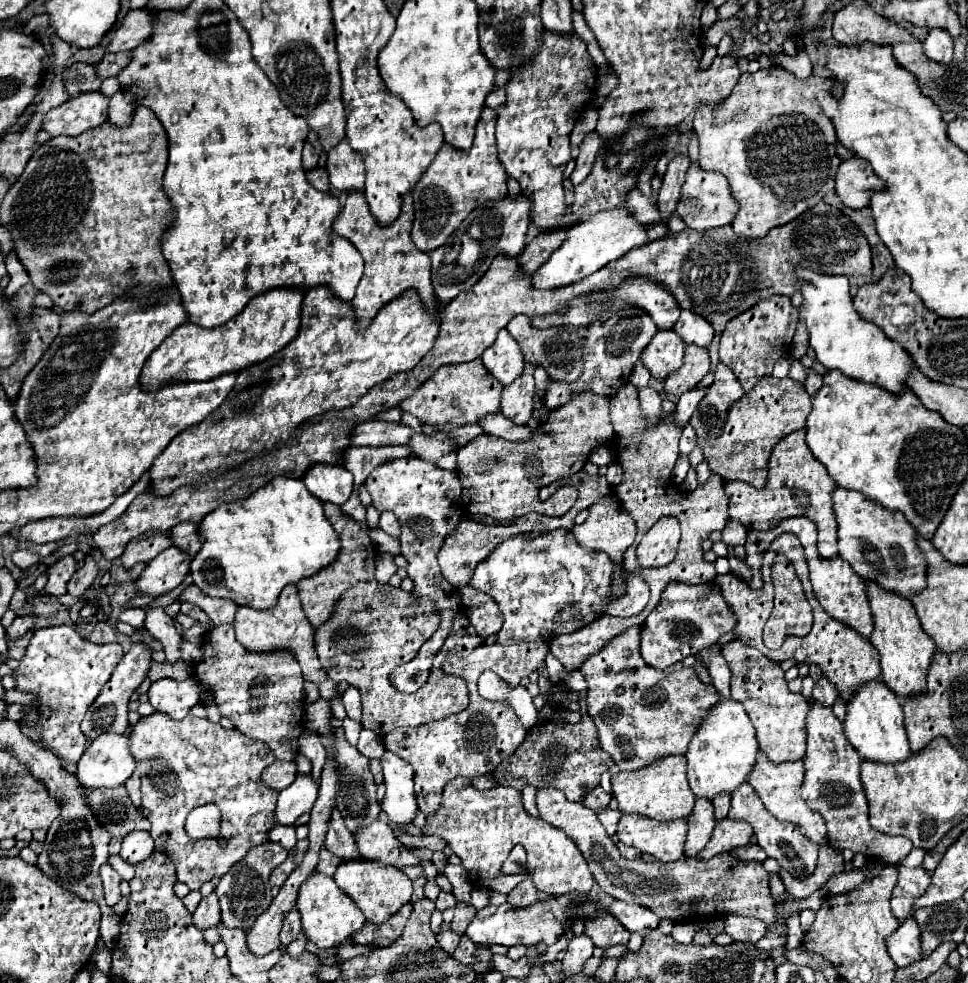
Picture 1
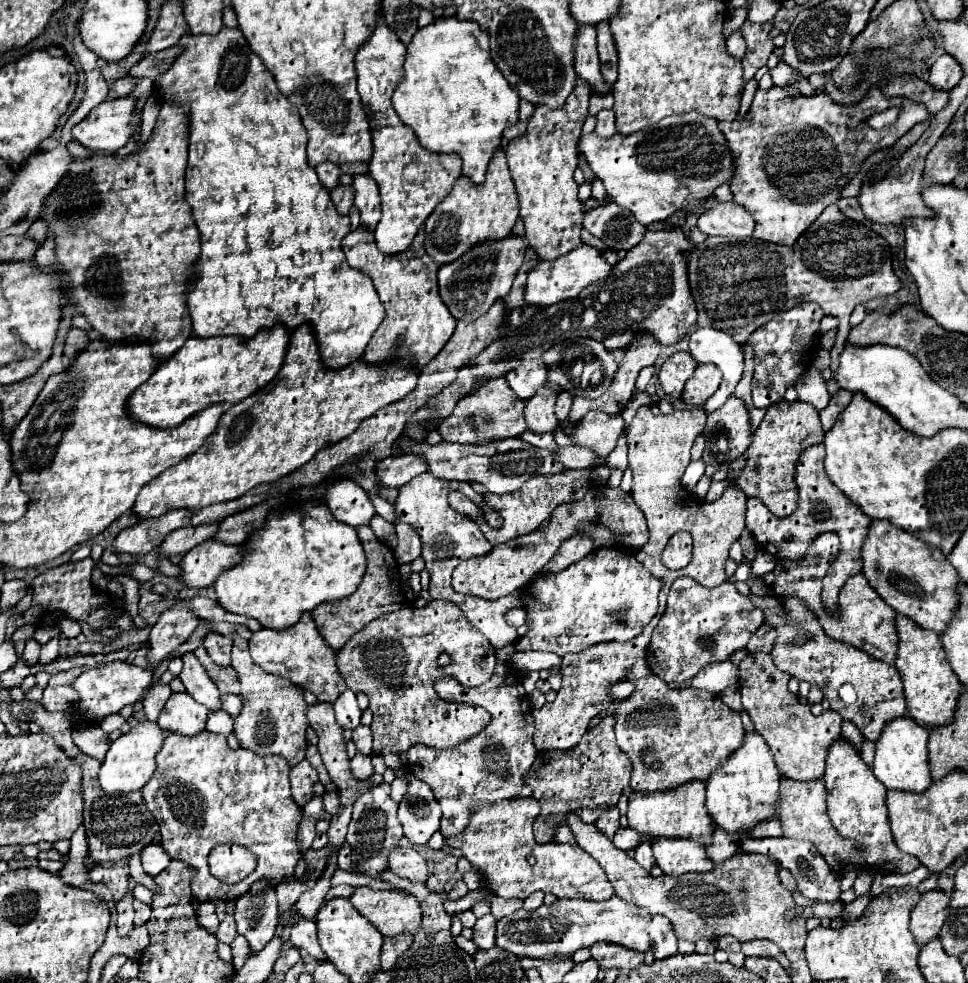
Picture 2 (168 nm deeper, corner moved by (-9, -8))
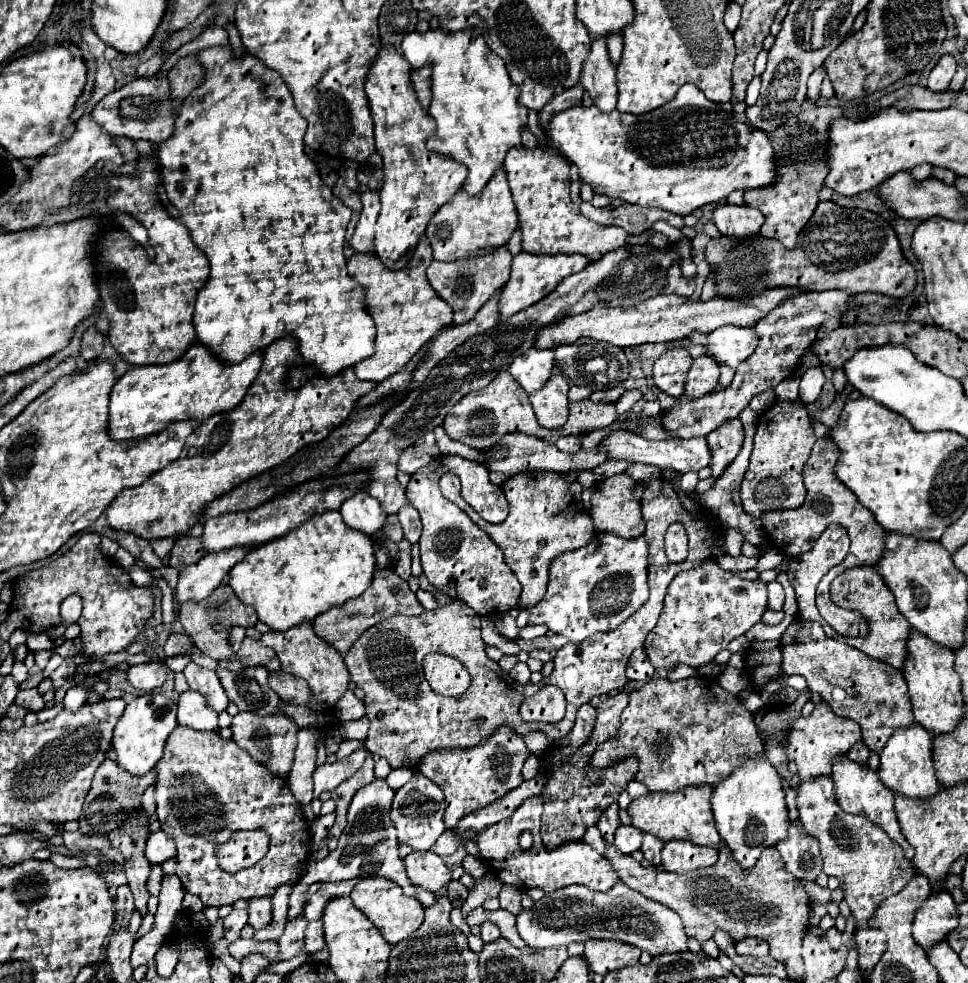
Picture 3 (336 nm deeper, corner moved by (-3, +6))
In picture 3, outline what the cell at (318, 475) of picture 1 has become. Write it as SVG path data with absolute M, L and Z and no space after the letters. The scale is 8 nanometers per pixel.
M358 492L352 498L348 498L342 504L340 514L350 528L364 532L368 536L380 532L386 524L386 516L388 516L384 512L384 508L380 506L380 502L374 500L368 492Z

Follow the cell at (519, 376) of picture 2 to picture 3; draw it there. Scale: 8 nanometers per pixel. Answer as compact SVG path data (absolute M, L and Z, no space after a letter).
M530 348L526 354L514 358L510 374L530 394L546 384L546 380L552 376L552 368L554 368L554 350Z

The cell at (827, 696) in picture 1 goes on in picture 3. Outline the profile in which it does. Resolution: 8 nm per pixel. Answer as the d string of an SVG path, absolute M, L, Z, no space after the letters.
M858 742L858 744L854 746L854 750L848 754L850 760L854 760L854 762L858 762L858 764L862 764L862 766L868 766L868 756L870 756L870 750L866 748L864 742Z

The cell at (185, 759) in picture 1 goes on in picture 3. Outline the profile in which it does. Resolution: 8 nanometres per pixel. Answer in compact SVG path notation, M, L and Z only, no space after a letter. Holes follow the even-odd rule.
M178 726L164 748L164 758L154 768L158 772L156 780L156 804L160 828L174 838L178 846L178 868L176 876L182 880L186 892L200 896L206 906L224 906L234 904L240 898L260 898L272 896L282 884L296 884L306 872L310 860L310 828L304 822L304 810L298 806L298 800L288 790L288 784L276 778L266 766L256 764L234 740L224 742L218 732L198 732L186 726ZM240 830L266 830L270 836L268 854L252 868L240 870L235 874L220 868L216 860L216 846L228 842L234 832Z

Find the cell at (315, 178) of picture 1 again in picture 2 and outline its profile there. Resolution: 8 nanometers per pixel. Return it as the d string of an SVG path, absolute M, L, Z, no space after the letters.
M338 184L336 190L330 190L330 198L340 214L348 214L348 210L352 208L352 188L348 186Z

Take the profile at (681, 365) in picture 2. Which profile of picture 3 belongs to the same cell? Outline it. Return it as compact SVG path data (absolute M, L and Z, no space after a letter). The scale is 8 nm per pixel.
M672 348L666 354L662 354L654 364L652 380L656 388L660 388L664 394L672 398L680 398L684 394L684 382L690 364L692 358L684 348Z

